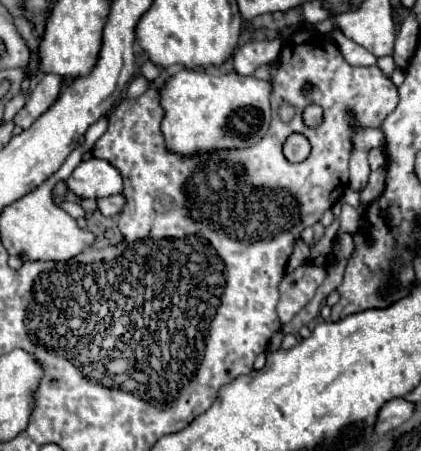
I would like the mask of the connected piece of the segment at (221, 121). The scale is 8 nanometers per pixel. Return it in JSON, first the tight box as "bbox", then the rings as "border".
{"bbox":[160,69,272,155],"border":[[[182,69],[160,89],[160,103],[166,111],[162,133],[166,147],[180,155],[212,149],[242,149],[258,143],[270,127],[272,81],[260,81],[238,73],[210,75],[204,71]]]}

